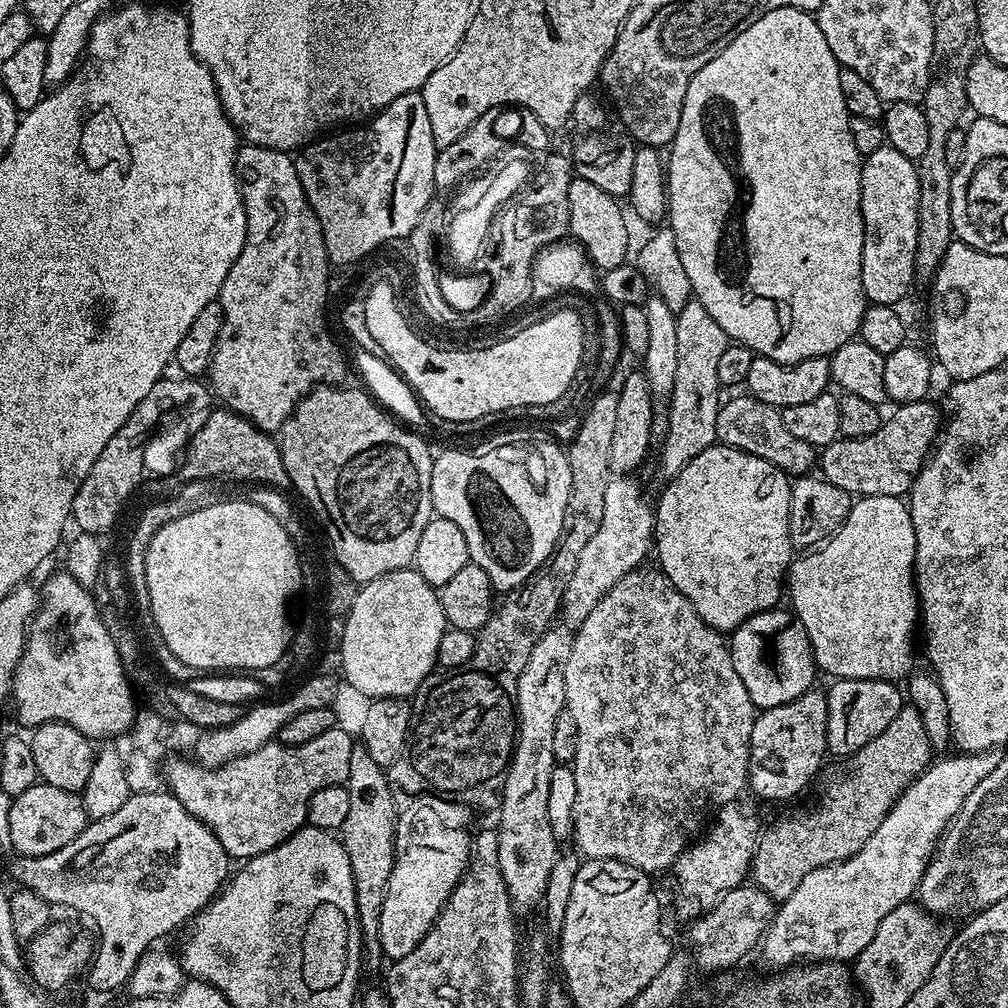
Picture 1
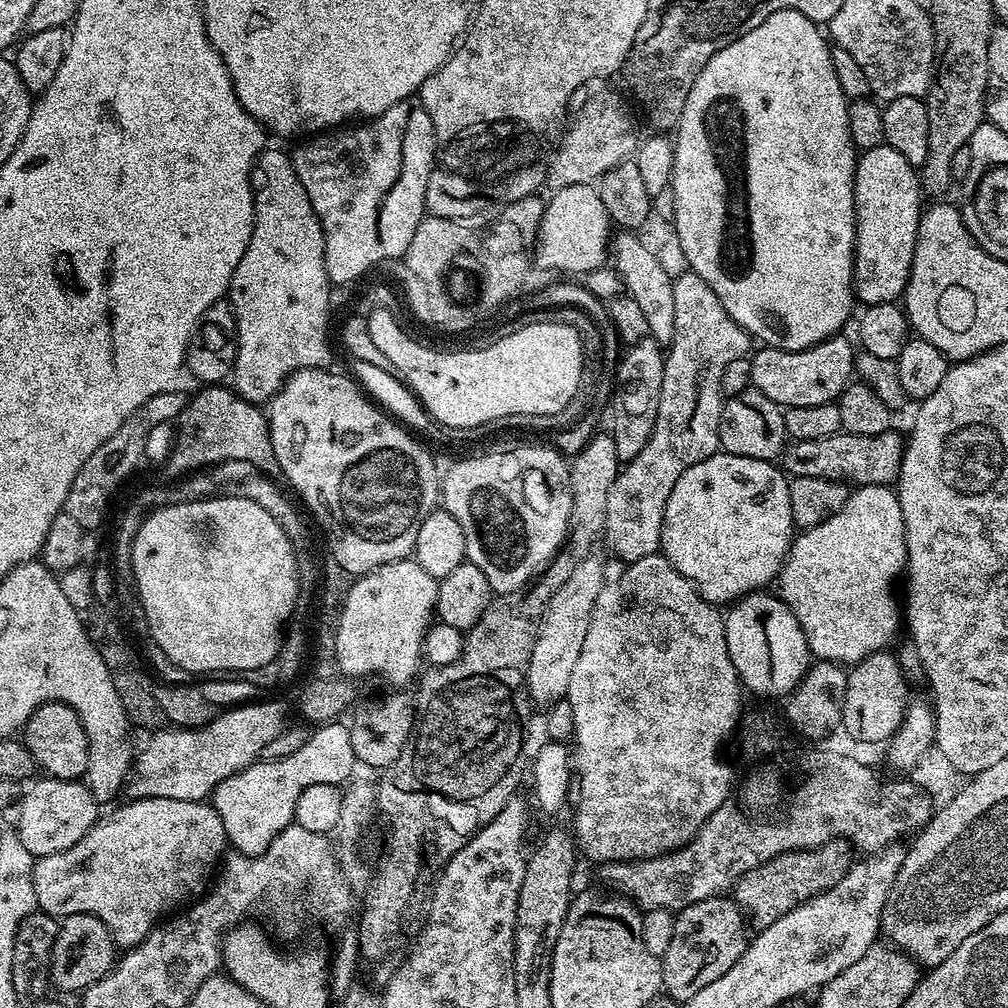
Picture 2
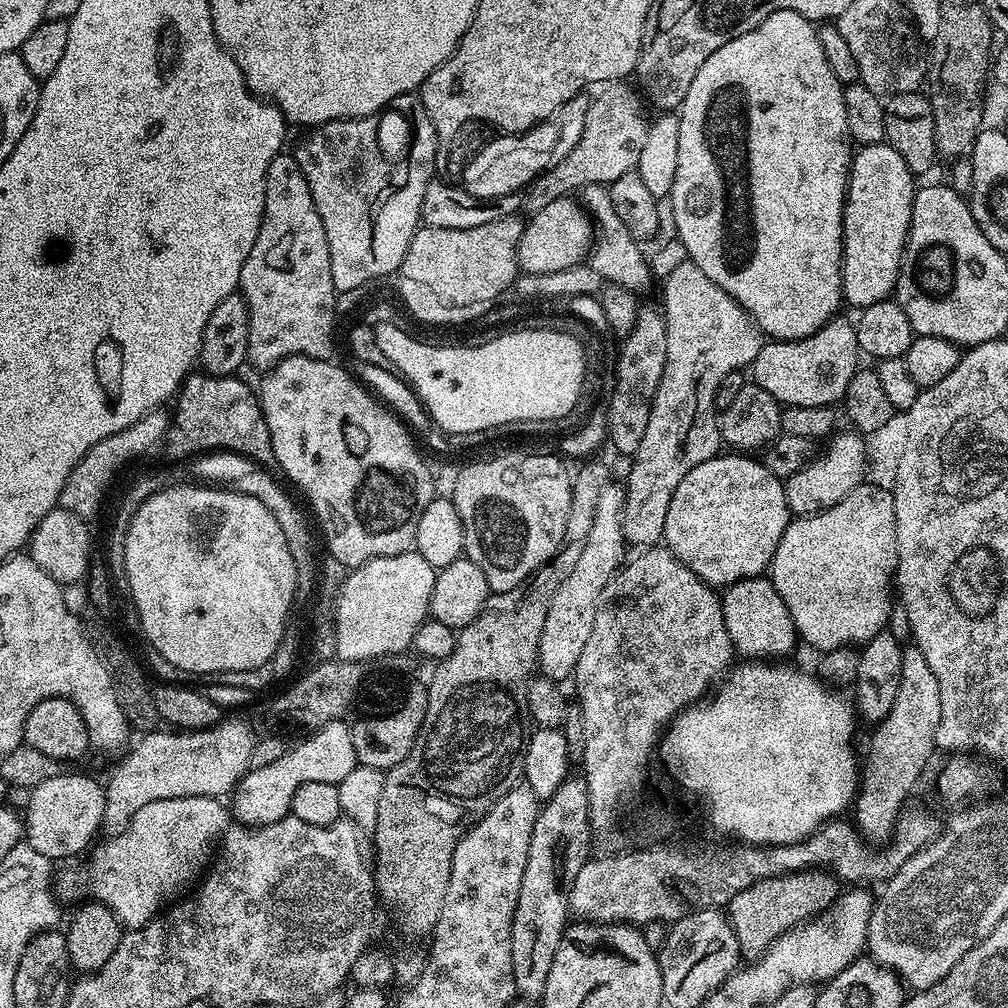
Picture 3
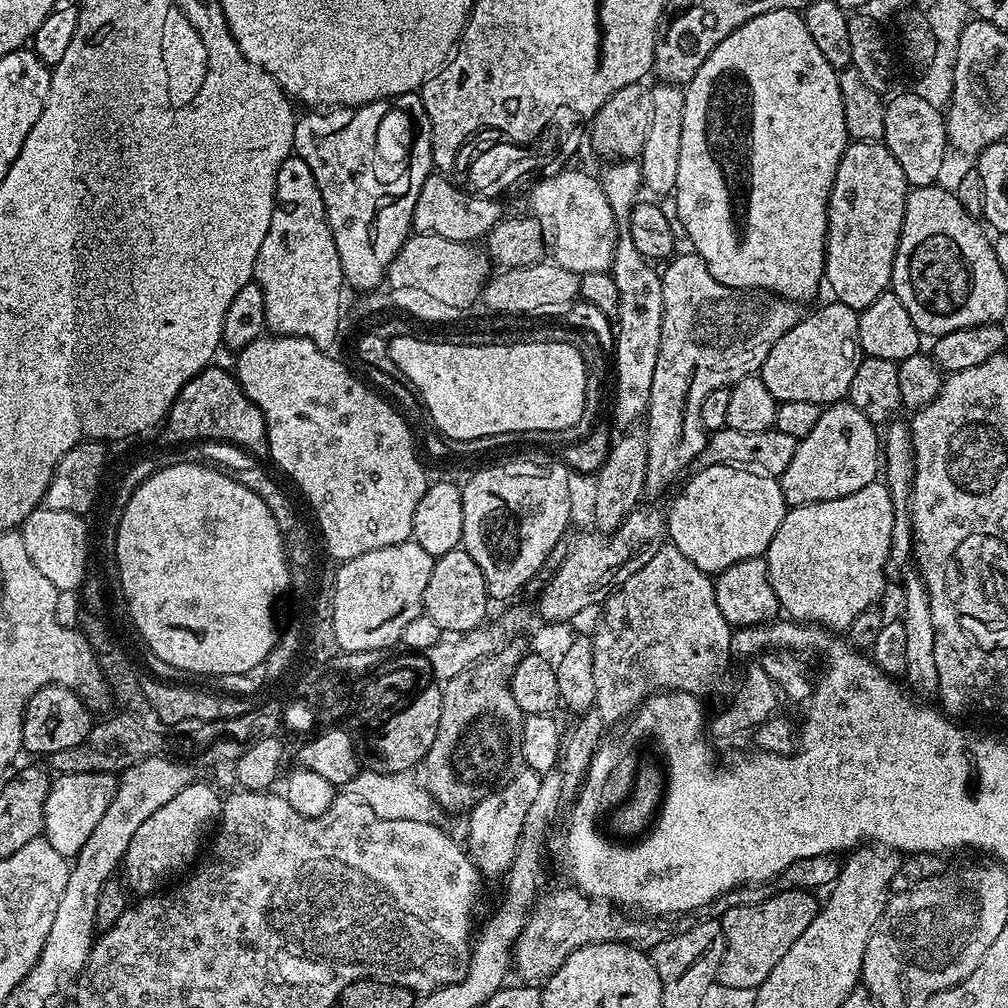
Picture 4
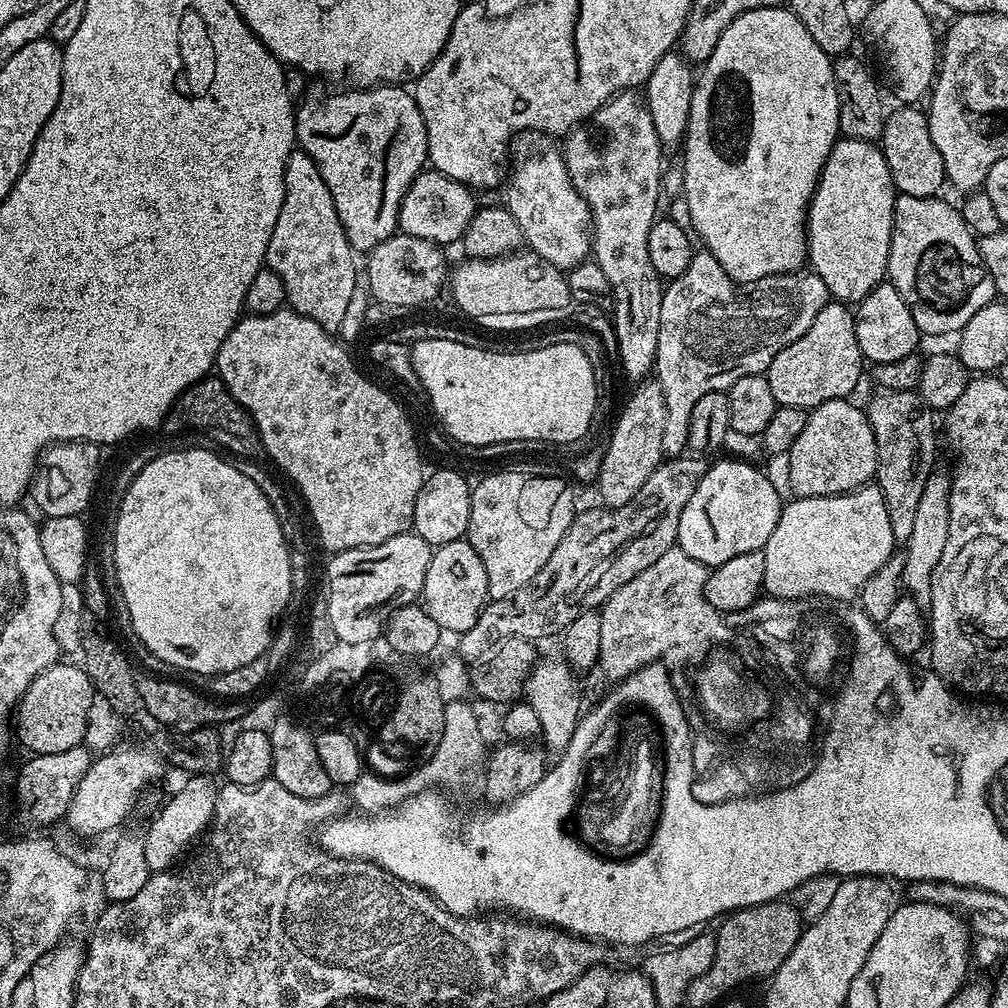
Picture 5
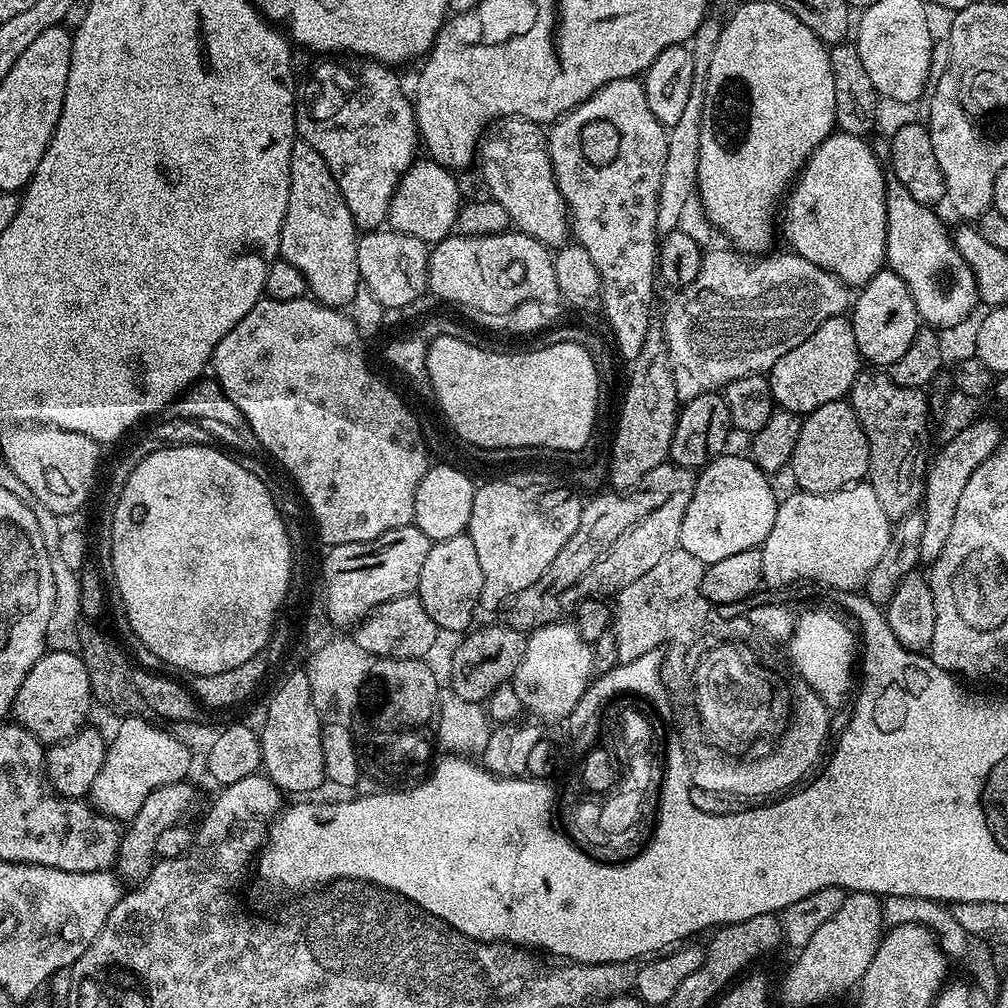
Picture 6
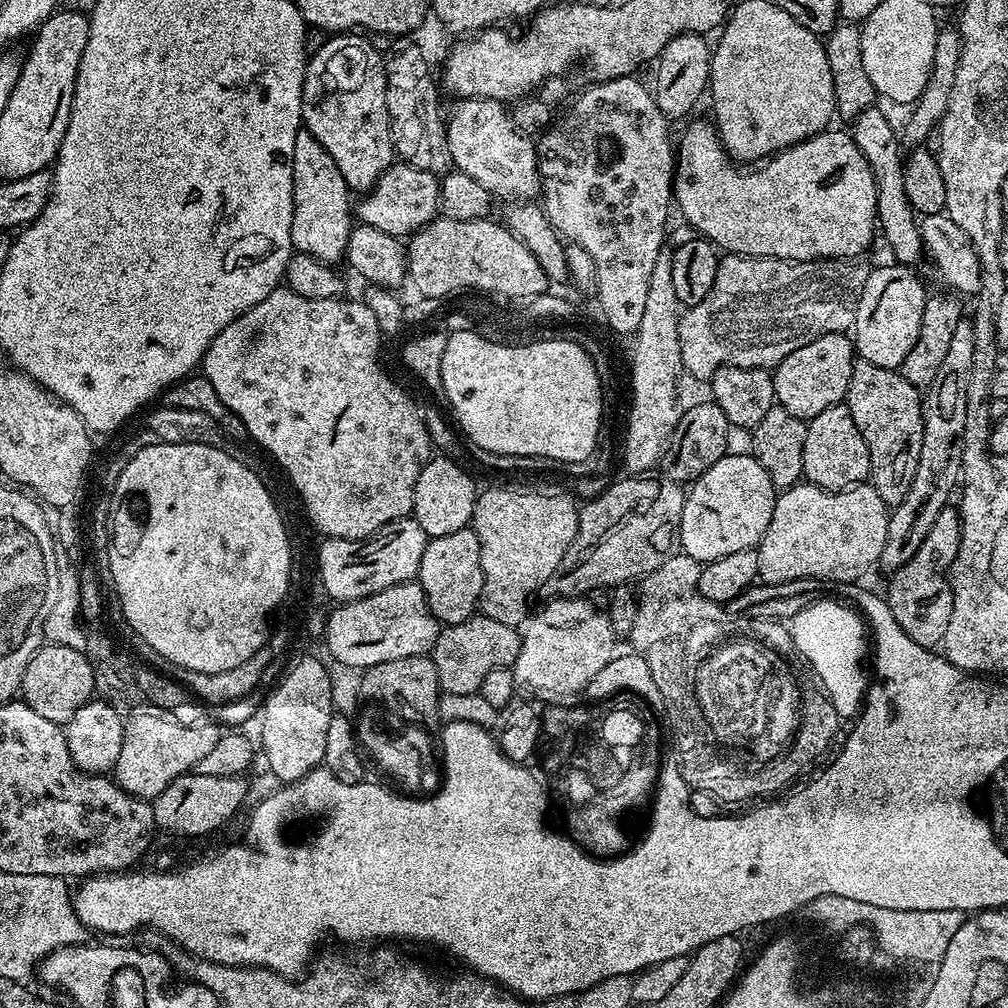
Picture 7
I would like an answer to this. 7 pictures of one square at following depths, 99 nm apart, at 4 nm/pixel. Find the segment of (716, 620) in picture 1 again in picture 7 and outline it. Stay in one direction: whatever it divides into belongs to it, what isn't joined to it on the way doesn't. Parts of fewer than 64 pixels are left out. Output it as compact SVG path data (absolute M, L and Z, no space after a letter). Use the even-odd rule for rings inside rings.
M725 454L721 460L714 462L714 466L710 466L710 470L706 470L706 474L702 474L697 480L691 481L687 489L680 523L680 548L692 560L707 562L726 558L726 554L738 554L738 550L755 549L764 536L766 526L770 526L770 518L774 514L778 495L770 474L762 470L755 456L732 455Z

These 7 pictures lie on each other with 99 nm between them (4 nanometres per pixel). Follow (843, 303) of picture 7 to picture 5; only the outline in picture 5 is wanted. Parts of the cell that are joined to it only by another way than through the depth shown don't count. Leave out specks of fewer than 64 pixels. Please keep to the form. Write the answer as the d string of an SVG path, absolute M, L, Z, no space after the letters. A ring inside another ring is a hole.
M706 250L697 251L690 266L686 266L680 276L667 281L662 298L654 376L666 402L666 426L662 426L665 457L675 458L688 448L690 410L694 410L694 402L698 402L702 394L727 392L738 378L767 373L774 354L790 346L790 342L798 342L798 338L814 326L814 318L818 318L818 312L828 303L830 297L826 282L811 270L783 272L758 278L749 284L738 284L726 274L726 270L722 270L714 254Z

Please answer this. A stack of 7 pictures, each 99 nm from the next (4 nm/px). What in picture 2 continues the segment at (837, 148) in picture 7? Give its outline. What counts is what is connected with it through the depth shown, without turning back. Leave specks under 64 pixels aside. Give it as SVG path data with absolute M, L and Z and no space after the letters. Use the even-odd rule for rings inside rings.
M889 144L863 149L856 162L856 258L854 296L861 305L899 301L912 273L916 235L922 215L922 185L917 169Z

